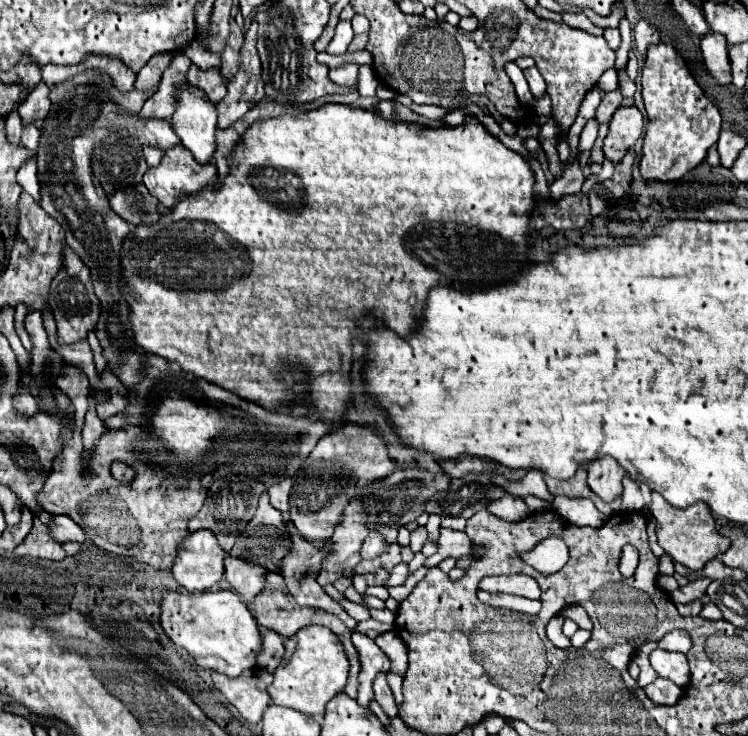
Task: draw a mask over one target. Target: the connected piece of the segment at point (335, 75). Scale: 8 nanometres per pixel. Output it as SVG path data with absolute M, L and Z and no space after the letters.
M346 63L346 65L334 67L334 69L330 69L330 77L338 85L354 87L358 83L358 65L356 63Z

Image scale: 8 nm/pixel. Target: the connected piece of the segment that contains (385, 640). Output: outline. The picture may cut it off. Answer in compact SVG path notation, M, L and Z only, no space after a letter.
M388 631L388 633L382 633L374 639L374 643L386 653L386 655L392 655L390 657L390 663L392 663L392 671L406 671L408 669L408 661L406 661L406 645L404 641L398 637L396 631Z

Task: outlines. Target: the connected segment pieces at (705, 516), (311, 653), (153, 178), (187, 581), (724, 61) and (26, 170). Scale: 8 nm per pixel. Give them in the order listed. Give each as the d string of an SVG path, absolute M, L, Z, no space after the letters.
M652 493L650 511L656 519L656 535L658 535L660 547L676 563L682 563L684 567L688 567L692 571L702 569L710 559L726 553L730 547L730 539L718 533L712 511L706 503L694 503L686 509L678 509L678 507L670 505L664 497L660 497L660 493Z
M310 625L296 633L296 649L290 657L282 661L282 665L274 671L274 681L268 685L268 693L274 705L292 707L304 715L324 717L324 709L328 699L340 693L346 685L350 663L346 659L344 647L338 637L320 625Z
M176 145L172 149L168 149L160 161L158 167L148 169L148 173L144 175L144 185L150 191L152 197L156 197L166 209L172 209L172 205L176 203L178 195L184 193L198 193L204 185L208 183L216 183L218 181L218 171L214 163L198 163L192 153L188 153L188 149L184 149L182 145Z
M210 531L190 533L178 547L172 573L190 593L208 591L224 577L224 551Z
M708 33L702 37L702 55L704 55L704 65L710 71L710 75L720 83L720 85L730 85L732 83L732 65L728 57L728 43L724 35L718 33Z
M36 161L26 163L18 171L18 183L22 185L22 189L26 193L30 193L36 201L40 201L40 181L38 181L38 173L36 173Z

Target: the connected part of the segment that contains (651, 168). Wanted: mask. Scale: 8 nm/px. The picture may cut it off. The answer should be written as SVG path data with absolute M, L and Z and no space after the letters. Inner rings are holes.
M650 45L642 71L642 97L648 115L648 127L642 145L640 173L644 179L676 181L706 157L706 151L718 141L722 117L716 105L704 95L692 77L686 61L672 45Z

